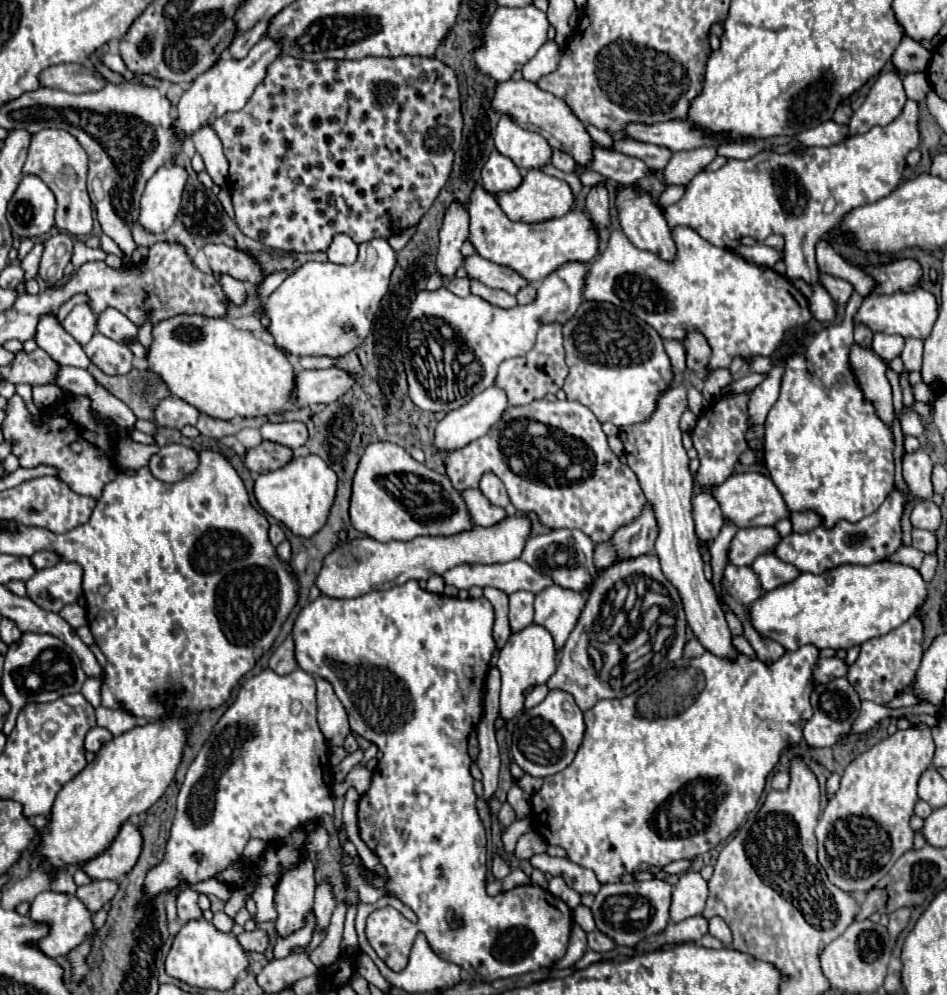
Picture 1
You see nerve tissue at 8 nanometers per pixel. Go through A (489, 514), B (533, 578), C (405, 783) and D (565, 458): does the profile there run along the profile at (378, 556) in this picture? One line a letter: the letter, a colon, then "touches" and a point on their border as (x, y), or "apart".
A: touches (490, 525)
B: touches (480, 563)
C: touches (368, 591)
D: touches (527, 514)

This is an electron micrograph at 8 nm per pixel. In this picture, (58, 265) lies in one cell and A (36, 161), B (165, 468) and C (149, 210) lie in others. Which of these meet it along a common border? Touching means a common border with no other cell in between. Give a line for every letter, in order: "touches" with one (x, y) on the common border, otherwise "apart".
A: touches (66, 232)
B: apart
C: apart

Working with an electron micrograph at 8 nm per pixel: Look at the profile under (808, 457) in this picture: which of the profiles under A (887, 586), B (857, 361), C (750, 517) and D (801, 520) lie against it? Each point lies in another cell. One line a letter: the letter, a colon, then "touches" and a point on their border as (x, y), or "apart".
A: apart
B: touches (864, 390)
C: touches (779, 491)
D: touches (811, 511)

